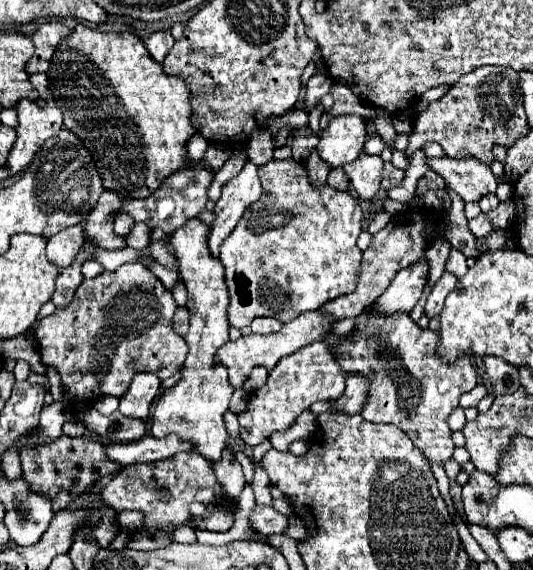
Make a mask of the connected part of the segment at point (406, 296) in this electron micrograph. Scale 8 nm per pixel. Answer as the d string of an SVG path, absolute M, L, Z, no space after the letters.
M417 262L407 270L401 270L391 286L377 298L373 310L379 316L391 316L397 312L411 312L421 298L423 286L427 282L427 262Z

